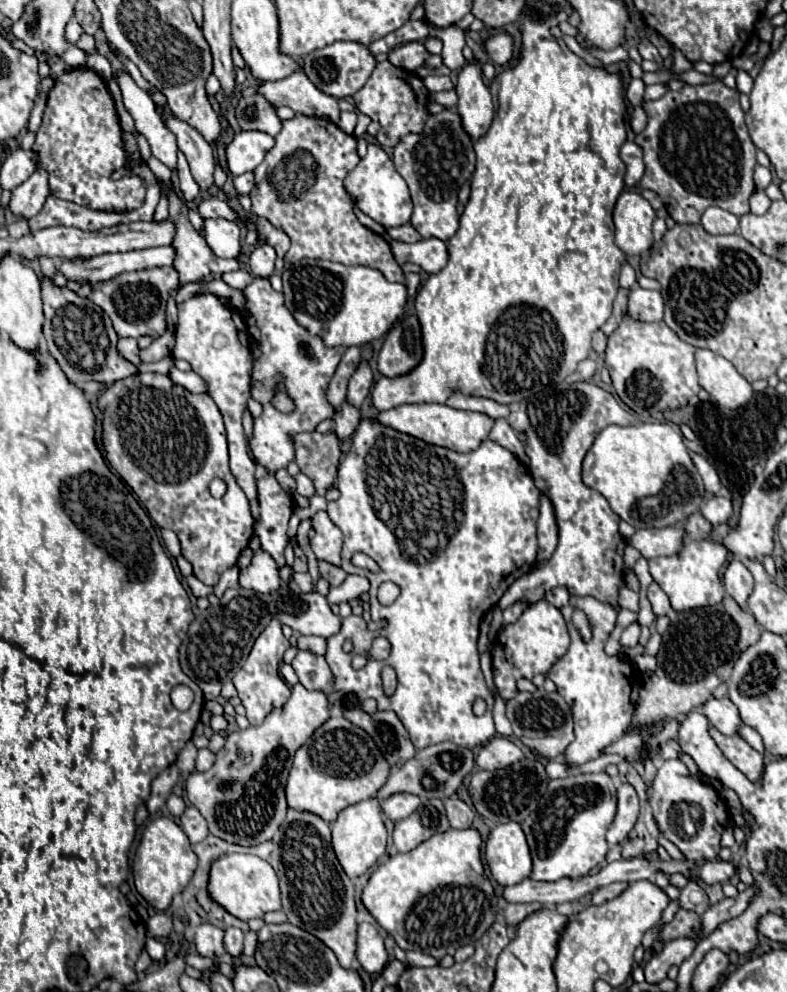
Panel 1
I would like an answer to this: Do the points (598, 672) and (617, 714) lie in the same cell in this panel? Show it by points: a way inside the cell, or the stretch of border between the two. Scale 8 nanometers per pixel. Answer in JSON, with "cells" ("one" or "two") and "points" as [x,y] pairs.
{"cells":"one","points":[[608,693]]}

